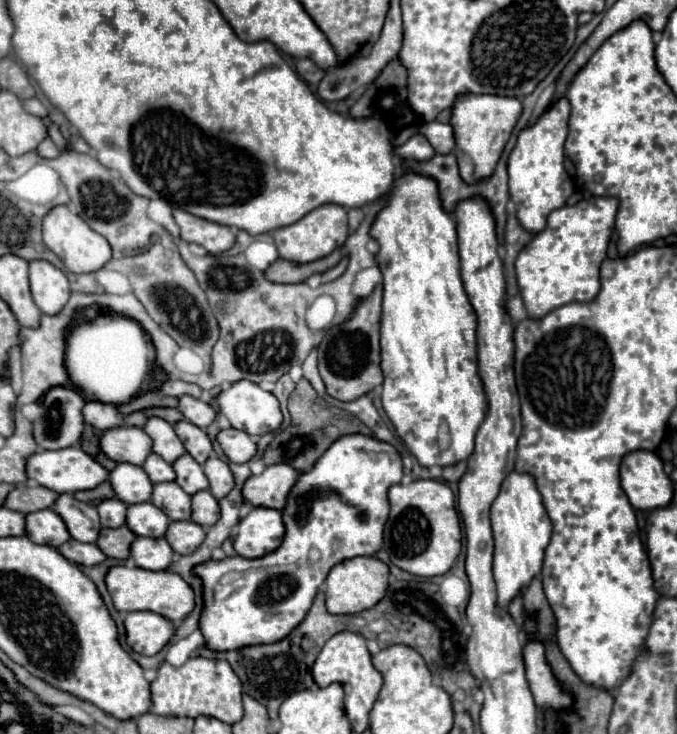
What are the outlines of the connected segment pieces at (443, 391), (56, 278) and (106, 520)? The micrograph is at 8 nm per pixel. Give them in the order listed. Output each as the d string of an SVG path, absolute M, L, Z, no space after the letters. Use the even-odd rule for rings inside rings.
M409 171L395 179L387 205L375 215L369 231L379 245L375 259L383 273L381 371L385 379L381 401L397 435L425 467L465 461L473 451L473 439L487 407L477 375L477 321L461 281L455 227L457 223L443 209L437 181Z
M43 259L29 261L29 283L35 305L47 315L59 313L71 293L67 275Z
M103 499L99 505L97 505L97 511L99 511L99 517L101 517L101 525L103 527L121 527L125 525L125 509L127 505L119 499Z

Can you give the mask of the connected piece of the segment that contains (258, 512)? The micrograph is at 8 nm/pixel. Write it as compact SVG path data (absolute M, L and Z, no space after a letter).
M257 507L245 519L239 521L237 537L233 539L233 547L237 555L245 559L265 557L275 551L283 539L285 527L281 519L281 511L271 511Z

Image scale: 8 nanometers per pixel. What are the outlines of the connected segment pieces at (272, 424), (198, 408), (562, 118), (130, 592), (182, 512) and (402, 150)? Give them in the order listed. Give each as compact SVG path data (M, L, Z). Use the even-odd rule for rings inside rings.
M245 379L233 383L229 389L223 389L211 401L211 405L217 405L217 411L229 419L231 427L245 431L251 437L259 437L259 435L275 431L275 429L279 429L279 425L283 421L281 411L279 411L279 401L269 391L263 391L257 383L251 383Z
M189 395L179 397L179 407L177 409L183 413L185 421L189 421L189 423L201 427L201 429L207 429L217 417L215 409L209 403L201 401L201 399L195 399L195 397L189 397Z
M567 97L553 101L533 125L527 125L519 131L517 143L507 161L509 193L517 209L517 219L529 233L539 233L547 223L547 215L555 209L561 209L567 197L573 193L573 183L563 167L563 143L567 137L569 111L571 105Z
M115 565L107 571L105 585L113 597L117 611L153 611L179 625L195 607L193 589L173 571L147 571L139 567Z
M175 481L155 483L151 503L173 521L187 521L191 517L191 495L187 495Z
M415 135L397 149L397 155L405 157L405 159L425 161L425 159L431 159L431 155L435 155L435 149L429 145L429 141L423 135Z

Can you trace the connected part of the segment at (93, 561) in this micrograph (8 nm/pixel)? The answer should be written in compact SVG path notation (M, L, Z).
M75 539L65 541L59 547L59 553L65 559L69 559L69 561L73 561L77 565L97 565L97 563L101 563L105 559L103 551L97 545L93 545L93 543L79 543Z

